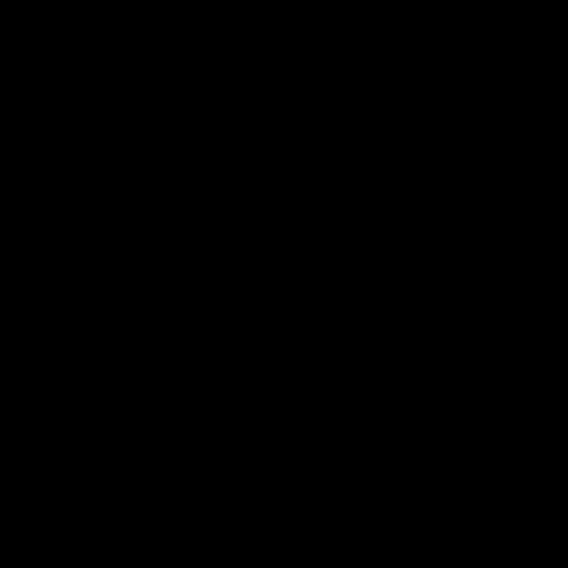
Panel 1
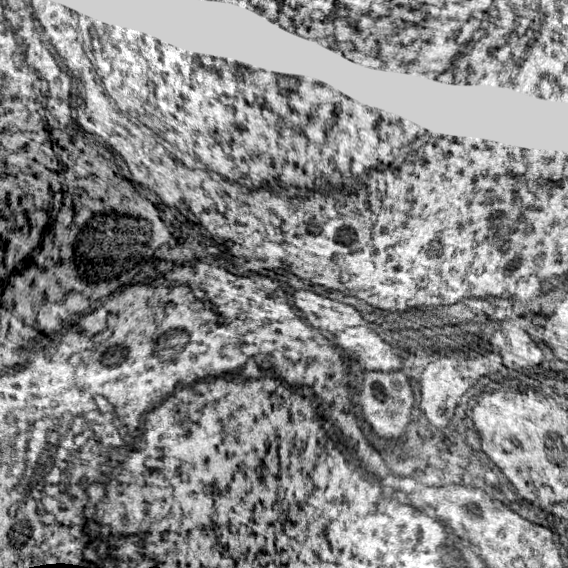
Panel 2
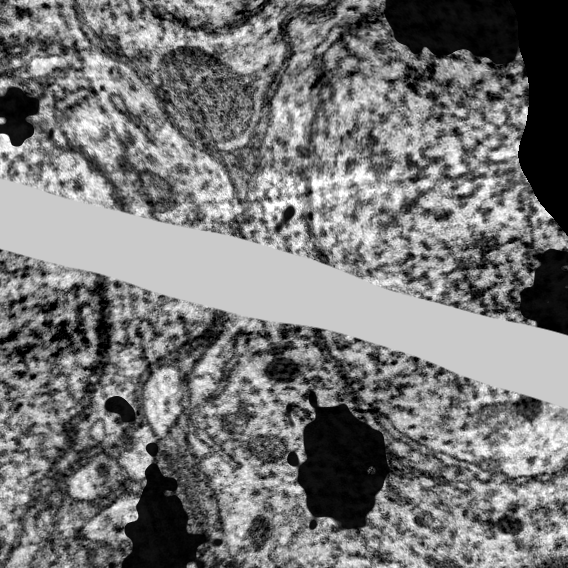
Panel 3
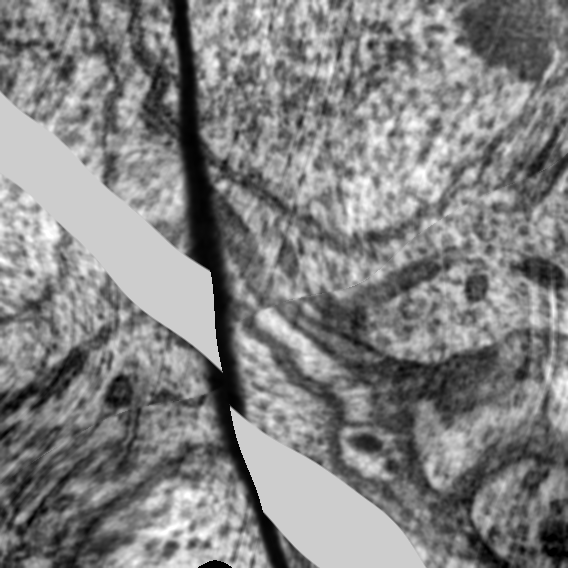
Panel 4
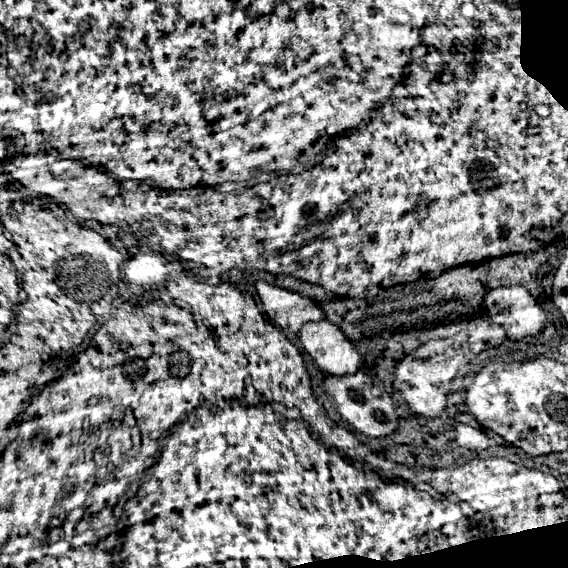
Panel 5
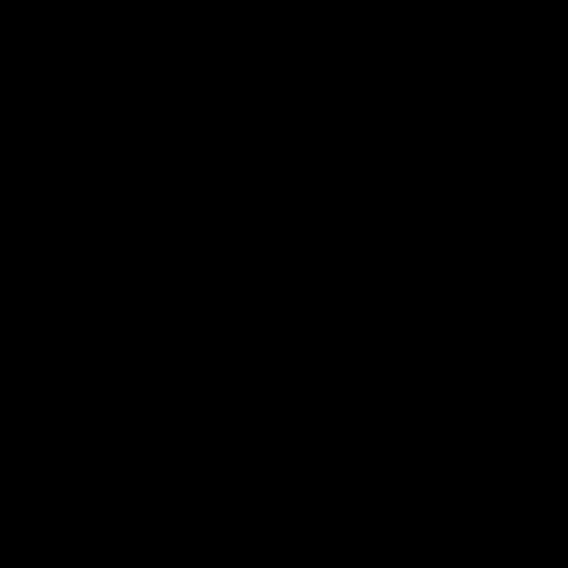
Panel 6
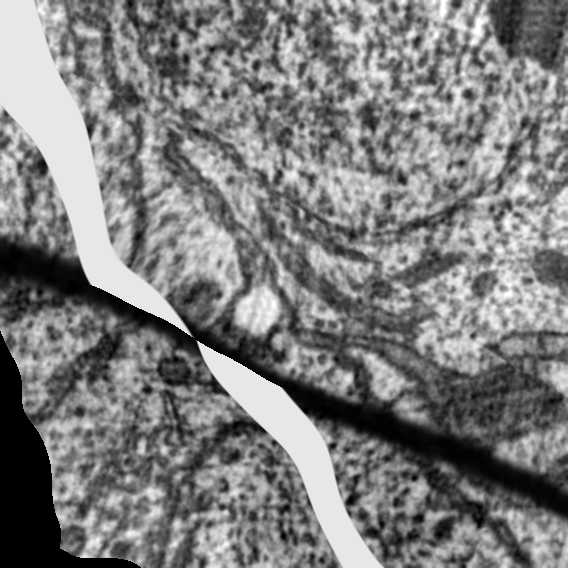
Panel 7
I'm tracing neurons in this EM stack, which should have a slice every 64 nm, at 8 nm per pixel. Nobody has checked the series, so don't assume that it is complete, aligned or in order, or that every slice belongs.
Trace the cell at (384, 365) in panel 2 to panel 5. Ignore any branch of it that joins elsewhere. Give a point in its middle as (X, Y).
(329, 351)

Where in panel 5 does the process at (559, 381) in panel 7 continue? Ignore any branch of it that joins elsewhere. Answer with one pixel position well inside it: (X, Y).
(514, 308)

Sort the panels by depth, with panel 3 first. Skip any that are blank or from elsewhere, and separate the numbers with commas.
3, 2, 5, 7, 4

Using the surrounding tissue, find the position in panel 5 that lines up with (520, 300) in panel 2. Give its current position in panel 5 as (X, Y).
(522, 262)

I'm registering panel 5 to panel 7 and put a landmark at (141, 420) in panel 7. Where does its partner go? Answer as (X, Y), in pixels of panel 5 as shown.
(99, 439)

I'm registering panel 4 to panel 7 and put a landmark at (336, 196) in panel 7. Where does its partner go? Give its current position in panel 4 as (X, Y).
(298, 180)

